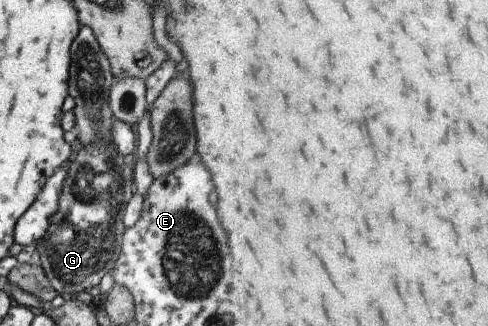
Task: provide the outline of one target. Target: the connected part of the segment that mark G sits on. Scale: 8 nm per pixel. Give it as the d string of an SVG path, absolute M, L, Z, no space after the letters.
M79 25L70 47L70 59L67 95L74 101L74 126L70 138L80 141L82 147L69 161L58 195L58 209L62 209L60 221L35 244L39 266L50 287L65 298L97 286L103 275L111 271L118 259L124 233L123 212L134 192L133 166L124 163L124 157L110 142L115 118L108 105L108 91L115 79L106 56L86 25Z

